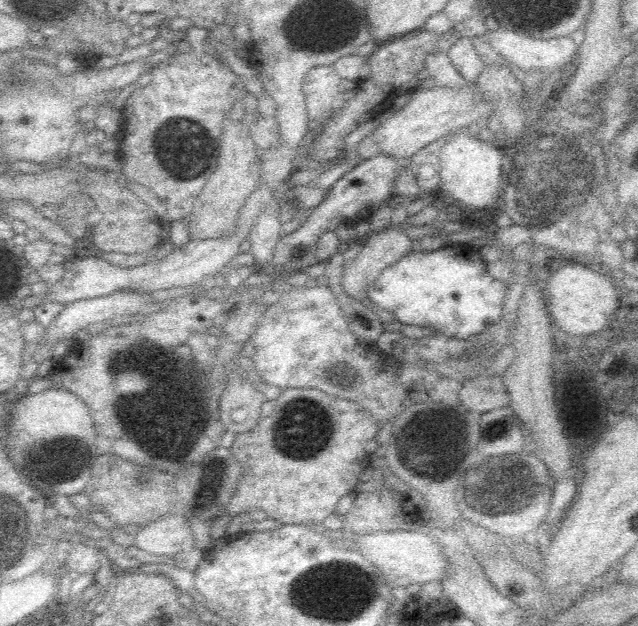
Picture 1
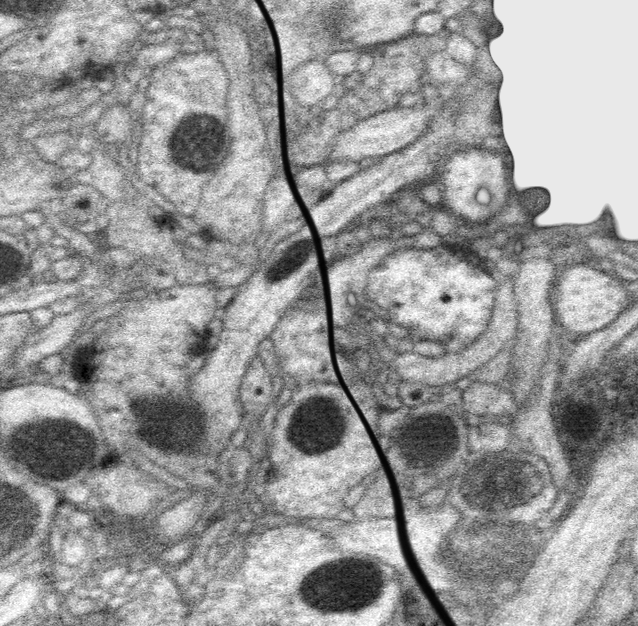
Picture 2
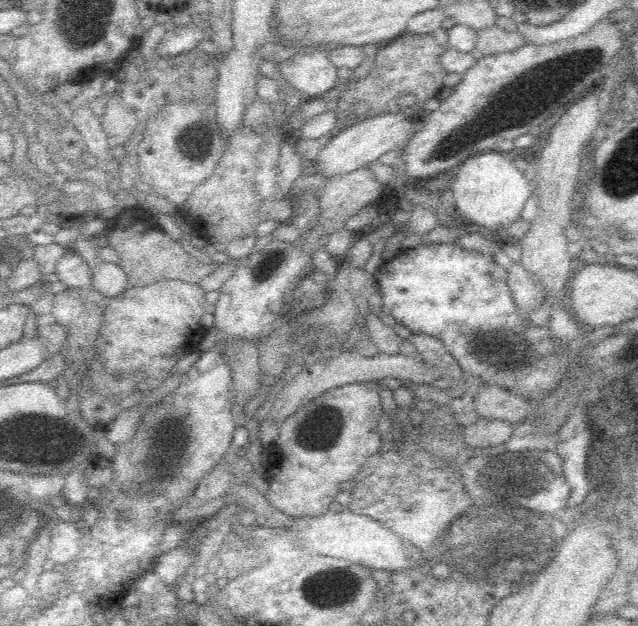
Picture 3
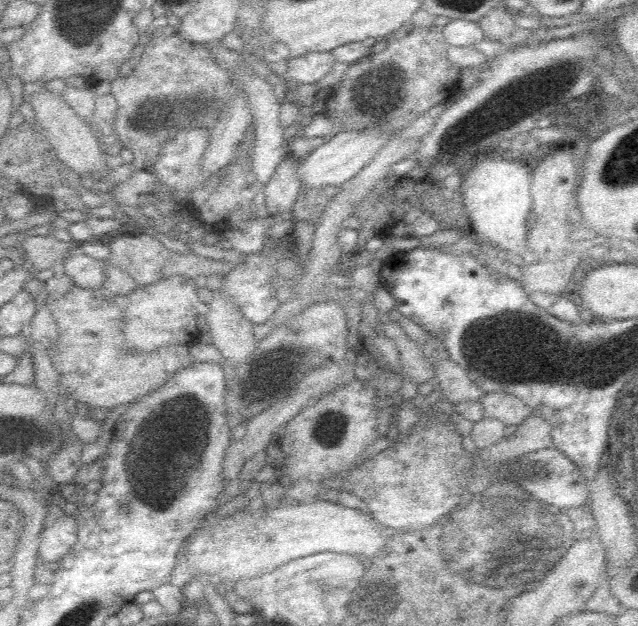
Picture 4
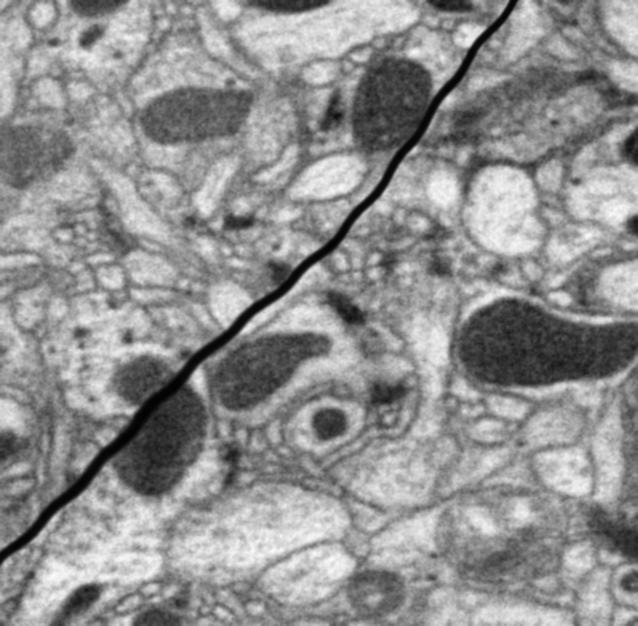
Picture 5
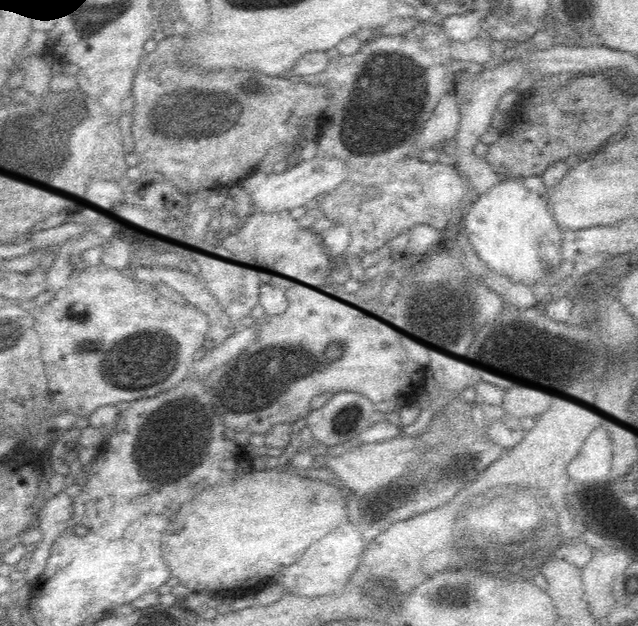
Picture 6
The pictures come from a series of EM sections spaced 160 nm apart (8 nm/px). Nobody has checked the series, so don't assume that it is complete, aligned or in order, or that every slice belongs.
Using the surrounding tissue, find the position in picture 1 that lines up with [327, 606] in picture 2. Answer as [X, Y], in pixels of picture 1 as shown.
[318, 609]

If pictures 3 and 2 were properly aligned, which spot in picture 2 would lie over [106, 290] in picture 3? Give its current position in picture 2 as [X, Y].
[112, 288]

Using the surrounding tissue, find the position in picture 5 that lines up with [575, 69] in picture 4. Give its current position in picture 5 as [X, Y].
[570, 65]

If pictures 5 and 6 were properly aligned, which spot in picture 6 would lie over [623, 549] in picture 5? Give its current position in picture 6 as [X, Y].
[628, 547]

